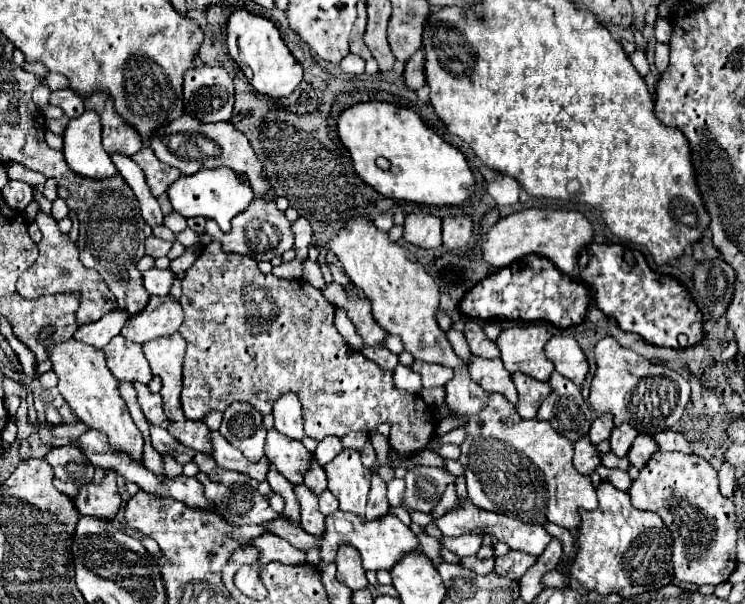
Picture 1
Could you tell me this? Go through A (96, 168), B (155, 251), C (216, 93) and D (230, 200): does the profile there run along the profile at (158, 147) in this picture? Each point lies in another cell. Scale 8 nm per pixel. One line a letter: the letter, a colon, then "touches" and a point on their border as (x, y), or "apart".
A: apart
B: apart
C: touches (205, 122)
D: touches (228, 168)

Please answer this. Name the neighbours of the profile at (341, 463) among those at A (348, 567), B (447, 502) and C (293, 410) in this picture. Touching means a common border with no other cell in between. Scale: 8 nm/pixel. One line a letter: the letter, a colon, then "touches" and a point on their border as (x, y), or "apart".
A: apart
B: apart
C: apart

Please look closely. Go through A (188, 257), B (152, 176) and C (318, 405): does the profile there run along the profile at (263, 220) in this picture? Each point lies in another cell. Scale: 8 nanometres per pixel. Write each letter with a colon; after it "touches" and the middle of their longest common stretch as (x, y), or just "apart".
A: apart
B: apart
C: touches (239, 253)

